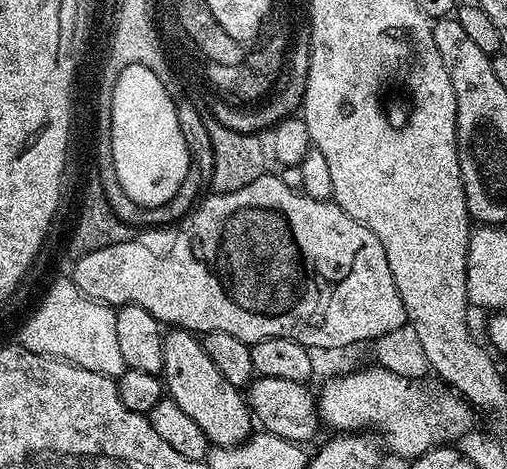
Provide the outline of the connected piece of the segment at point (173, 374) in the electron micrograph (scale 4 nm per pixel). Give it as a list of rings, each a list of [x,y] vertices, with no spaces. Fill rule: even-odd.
[[[173,327],[165,331],[163,337],[162,379],[167,399],[178,402],[182,411],[190,414],[194,422],[198,422],[202,434],[206,434],[206,438],[213,445],[245,443],[254,432],[253,412],[249,408],[245,393],[226,382],[226,378],[222,378],[218,366],[210,362],[210,354],[206,354],[199,335],[189,332],[187,328]]]

